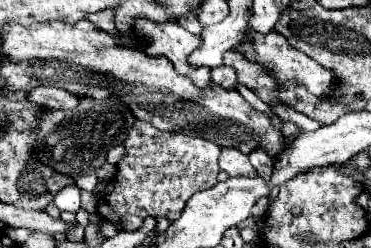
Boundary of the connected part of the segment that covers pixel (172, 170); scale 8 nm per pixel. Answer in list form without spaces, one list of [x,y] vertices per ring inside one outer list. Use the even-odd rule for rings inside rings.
[[[137,120],[127,140],[123,142],[125,156],[117,162],[117,174],[107,184],[105,192],[97,194],[97,212],[113,222],[119,230],[137,230],[145,216],[165,216],[177,220],[187,200],[201,190],[217,184],[219,152],[221,146],[205,138],[187,134],[163,132],[149,122]],[[165,154],[173,154],[167,156]]]

